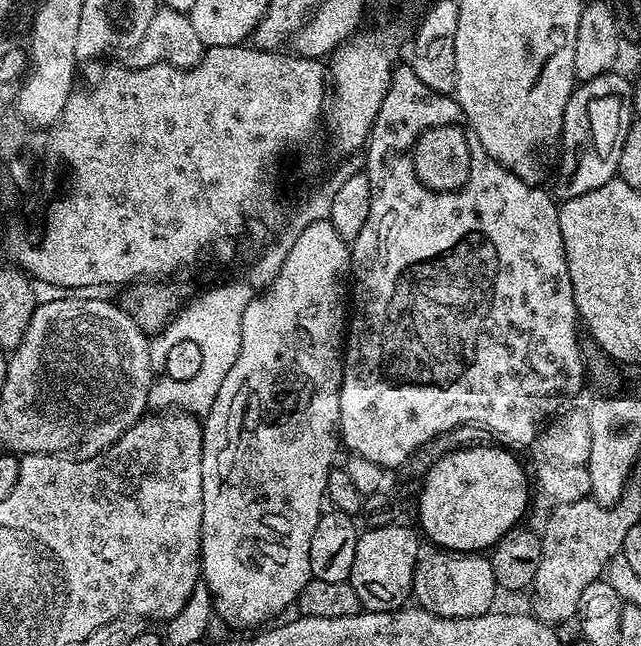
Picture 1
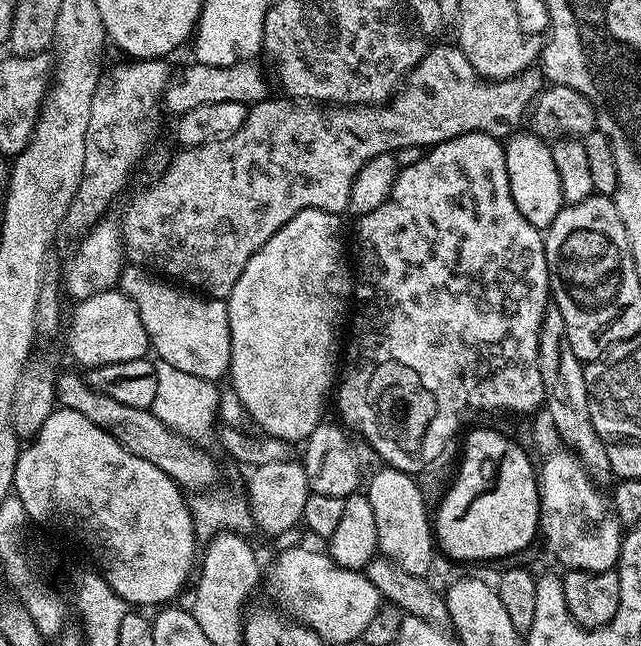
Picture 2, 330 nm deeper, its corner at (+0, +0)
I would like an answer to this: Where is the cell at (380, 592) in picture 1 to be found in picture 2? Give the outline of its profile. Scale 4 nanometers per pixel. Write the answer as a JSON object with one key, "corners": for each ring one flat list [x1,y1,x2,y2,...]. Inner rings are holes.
{"corners":[[385,466,378,474,366,480,366,495,370,506,374,506,374,527,378,529,379,555,394,562,409,574,427,577,428,567,432,564,432,548,434,552,434,524,430,519,429,505,425,504,422,498,417,477,411,472]]}

